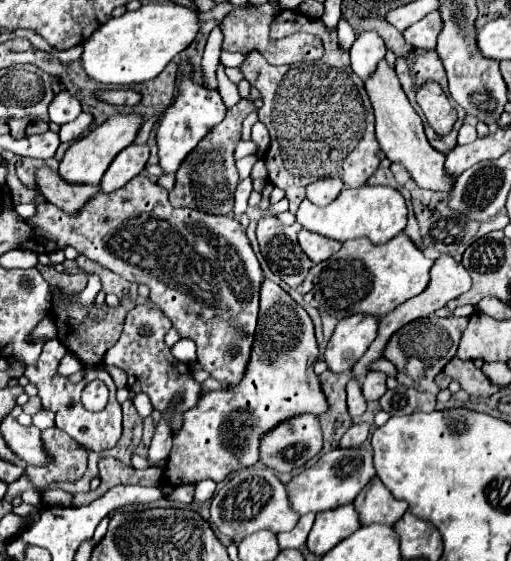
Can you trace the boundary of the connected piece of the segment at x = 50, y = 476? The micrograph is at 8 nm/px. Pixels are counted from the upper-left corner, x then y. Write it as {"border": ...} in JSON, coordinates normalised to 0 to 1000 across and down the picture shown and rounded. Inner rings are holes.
{"border":[[[115,763],[84,766],[88,802],[104,813],[104,827],[68,834],[53,831],[53,848],[72,873],[88,873],[100,859],[143,859],[170,838],[170,802],[159,799]]]}

